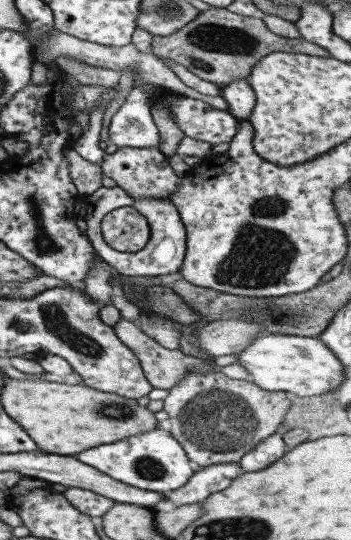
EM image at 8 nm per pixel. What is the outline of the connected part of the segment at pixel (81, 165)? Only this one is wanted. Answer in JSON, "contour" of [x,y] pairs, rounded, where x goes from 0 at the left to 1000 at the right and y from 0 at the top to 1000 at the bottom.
{"contour":[[[208,270],[179,276],[179,287],[185,296],[197,296],[191,319],[197,319],[197,328],[228,365],[239,367],[291,344],[293,324],[282,306],[231,294],[214,283]]]}

